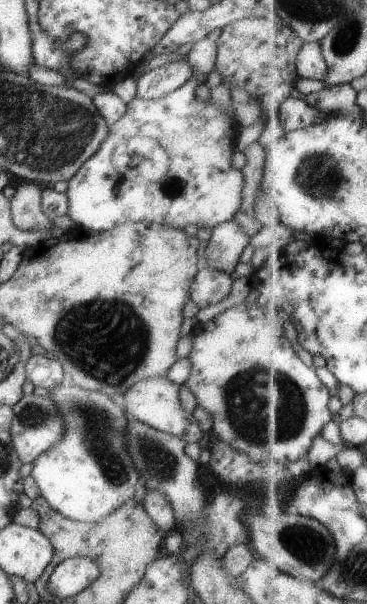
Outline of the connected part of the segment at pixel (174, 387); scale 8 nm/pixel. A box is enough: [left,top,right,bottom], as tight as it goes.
[124,377,203,443]

